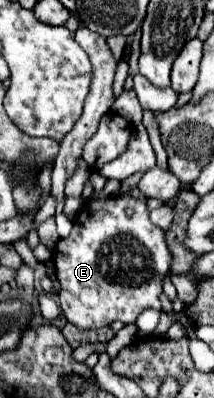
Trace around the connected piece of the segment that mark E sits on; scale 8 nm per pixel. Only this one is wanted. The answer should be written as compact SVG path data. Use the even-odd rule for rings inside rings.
M124 194L110 196L106 200L86 200L74 218L72 232L58 240L52 250L52 262L56 266L56 278L62 284L58 304L68 322L78 328L102 328L116 320L124 324L136 322L142 310L160 310L162 278L170 270L170 250L164 242L164 232L160 226L152 224L148 218L146 202L136 198L126 198ZM126 208L134 208L134 216L126 216Z

